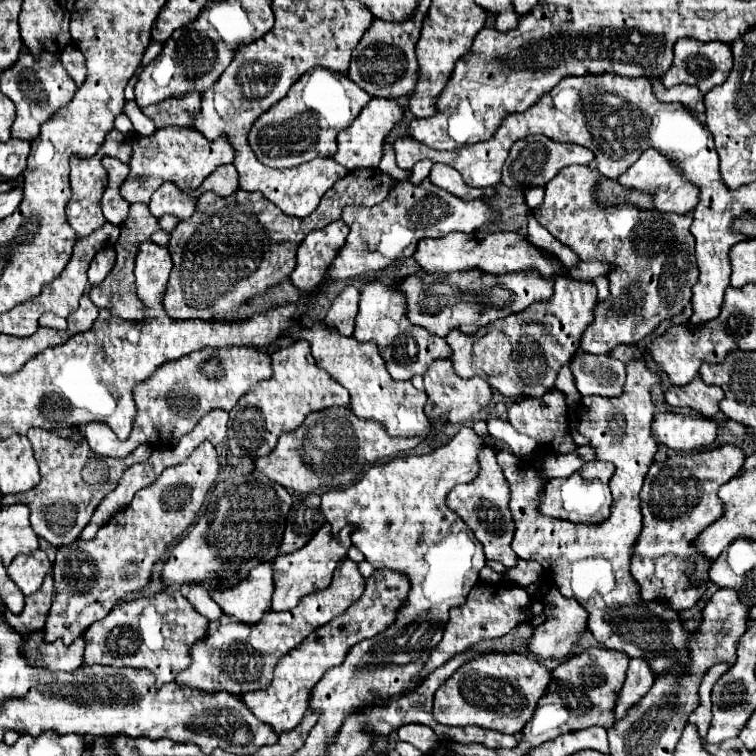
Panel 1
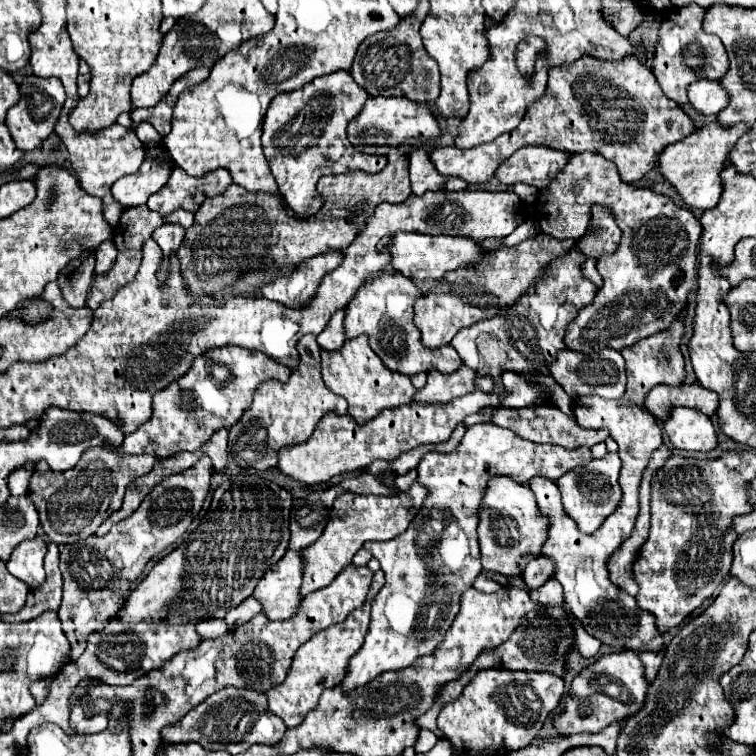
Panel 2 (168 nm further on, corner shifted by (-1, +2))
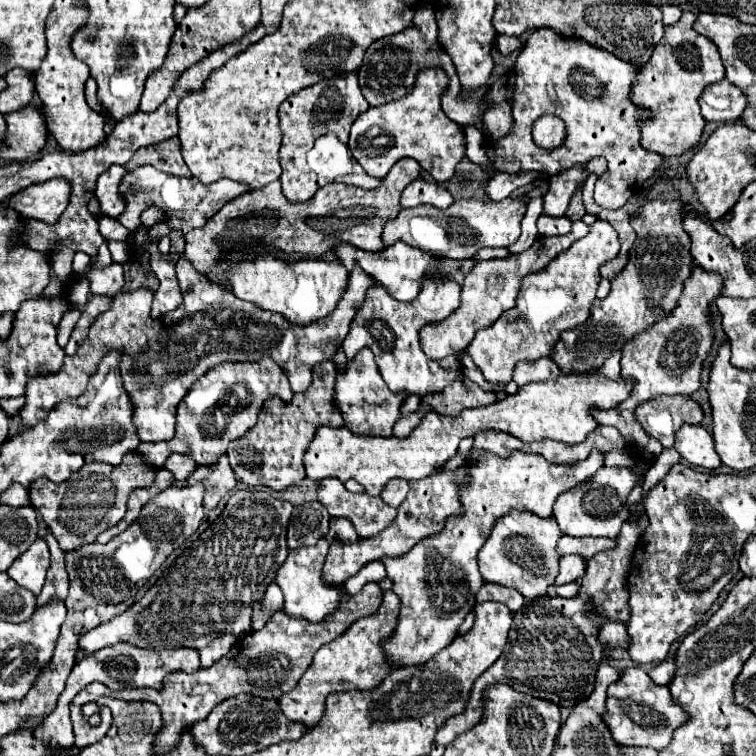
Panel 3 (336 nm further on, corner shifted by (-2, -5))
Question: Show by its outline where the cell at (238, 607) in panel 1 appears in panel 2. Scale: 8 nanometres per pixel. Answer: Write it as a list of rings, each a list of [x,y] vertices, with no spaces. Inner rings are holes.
[[[286,551],[282,561],[272,565],[258,581],[252,597],[262,605],[262,613],[270,621],[288,619],[294,615],[302,597],[298,593],[302,583],[302,561],[298,551]]]

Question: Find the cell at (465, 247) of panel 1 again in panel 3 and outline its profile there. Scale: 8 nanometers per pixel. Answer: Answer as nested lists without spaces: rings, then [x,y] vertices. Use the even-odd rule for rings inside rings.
[[[395,242],[393,246],[389,246],[387,250],[383,252],[365,252],[365,250],[359,250],[351,244],[337,244],[333,248],[337,260],[351,272],[355,264],[361,266],[361,270],[371,276],[371,280],[379,282],[395,300],[399,302],[411,302],[415,300],[415,296],[419,294],[419,288],[421,288],[421,282],[425,276],[431,276],[431,274],[439,274],[439,270],[435,270],[437,266],[437,260],[419,250],[419,248],[413,248],[413,246],[407,246],[403,242]]]

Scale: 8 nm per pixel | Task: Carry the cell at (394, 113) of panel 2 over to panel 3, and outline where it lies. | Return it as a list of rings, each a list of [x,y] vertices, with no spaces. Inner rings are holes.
[[[427,68],[419,72],[415,88],[407,96],[369,108],[355,120],[349,136],[349,150],[369,176],[383,178],[397,160],[413,158],[435,182],[441,184],[453,178],[455,166],[465,156],[465,132],[459,124],[451,122],[441,108],[441,92],[447,88],[447,74],[441,68]]]

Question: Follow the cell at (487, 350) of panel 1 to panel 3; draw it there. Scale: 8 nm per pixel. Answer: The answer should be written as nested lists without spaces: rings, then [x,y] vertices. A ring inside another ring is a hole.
[[[597,220],[591,232],[561,252],[541,272],[527,274],[521,280],[521,290],[513,308],[487,330],[476,332],[471,346],[465,350],[489,382],[509,382],[519,360],[535,362],[549,356],[559,334],[571,326],[579,326],[589,318],[591,304],[601,280],[599,268],[613,260],[619,252],[619,236],[607,220]]]

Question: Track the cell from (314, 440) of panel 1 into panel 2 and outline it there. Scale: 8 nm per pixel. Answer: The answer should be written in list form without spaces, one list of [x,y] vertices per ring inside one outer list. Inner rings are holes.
[[[468,393],[466,397],[458,397],[446,405],[428,405],[428,403],[408,403],[400,409],[384,409],[378,417],[368,421],[366,425],[354,423],[350,415],[336,415],[326,413],[322,421],[318,421],[314,433],[308,441],[282,447],[278,451],[278,469],[304,483],[304,485],[318,485],[330,481],[342,473],[354,473],[368,467],[374,459],[392,461],[400,453],[406,453],[422,443],[442,443],[446,441],[454,427],[464,421],[470,413],[478,413],[486,405],[500,405],[502,395],[496,393]]]

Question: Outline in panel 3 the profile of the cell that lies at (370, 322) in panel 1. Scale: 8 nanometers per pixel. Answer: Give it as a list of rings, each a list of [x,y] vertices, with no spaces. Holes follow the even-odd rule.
[[[445,276],[423,278],[419,296],[407,304],[393,300],[381,286],[371,286],[351,322],[351,330],[347,334],[347,340],[343,342],[343,352],[347,348],[347,360],[353,360],[359,350],[371,348],[379,374],[395,394],[407,392],[423,398],[427,394],[443,392],[443,388],[461,374],[461,362],[457,356],[449,356],[443,360],[427,358],[419,344],[419,330],[427,324],[437,322],[435,318],[451,316],[459,308],[459,304],[461,286]]]

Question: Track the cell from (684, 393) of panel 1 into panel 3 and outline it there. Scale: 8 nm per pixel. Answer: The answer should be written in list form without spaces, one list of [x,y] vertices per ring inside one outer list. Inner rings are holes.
[[[659,396],[639,404],[635,418],[647,436],[659,440],[663,448],[673,448],[679,426],[699,424],[703,420],[703,410],[689,396]]]

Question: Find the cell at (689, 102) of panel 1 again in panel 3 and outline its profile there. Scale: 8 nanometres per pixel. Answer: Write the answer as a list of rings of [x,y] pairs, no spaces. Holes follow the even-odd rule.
[[[723,78],[715,84],[709,84],[703,90],[699,104],[701,104],[701,112],[705,120],[727,124],[727,122],[735,122],[741,118],[747,106],[747,96],[743,96],[743,92],[735,88],[735,84]]]

